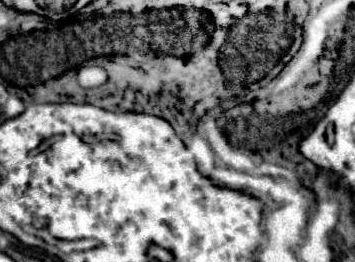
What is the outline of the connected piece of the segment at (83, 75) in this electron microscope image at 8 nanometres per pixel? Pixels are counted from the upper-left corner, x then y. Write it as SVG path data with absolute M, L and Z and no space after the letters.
M81 67L77 71L77 79L79 79L79 85L81 87L87 87L87 89L93 89L93 87L99 87L107 81L107 73L103 67Z

